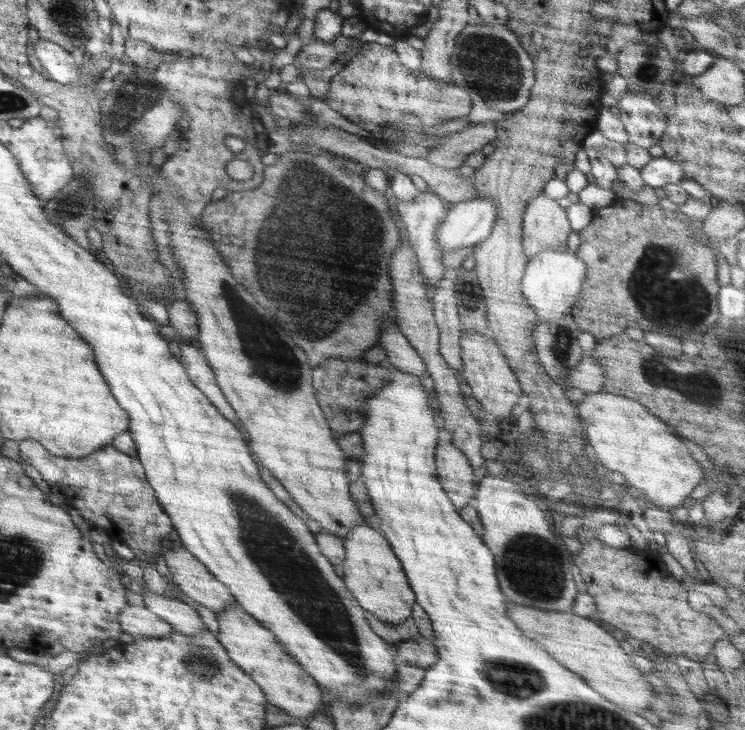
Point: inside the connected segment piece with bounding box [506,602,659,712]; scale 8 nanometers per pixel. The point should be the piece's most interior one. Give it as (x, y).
(578, 643)

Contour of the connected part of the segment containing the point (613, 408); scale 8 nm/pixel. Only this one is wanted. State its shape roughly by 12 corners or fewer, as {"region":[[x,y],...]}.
{"region":[[638,401],[575,405],[590,455],[652,505],[704,482],[688,448]]}

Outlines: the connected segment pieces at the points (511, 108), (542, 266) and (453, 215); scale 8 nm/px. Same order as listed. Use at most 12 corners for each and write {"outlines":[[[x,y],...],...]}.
{"outlines":[[[505,25],[456,38],[453,82],[471,126],[529,101],[533,61]],[[567,250],[538,251],[521,293],[543,321],[570,315],[586,263]],[[491,198],[454,204],[435,230],[443,254],[486,240]]]}

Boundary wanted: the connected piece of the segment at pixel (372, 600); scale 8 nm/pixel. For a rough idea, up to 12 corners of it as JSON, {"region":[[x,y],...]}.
{"region":[[359,524],[343,542],[343,581],[385,623],[416,604],[380,530]]}

